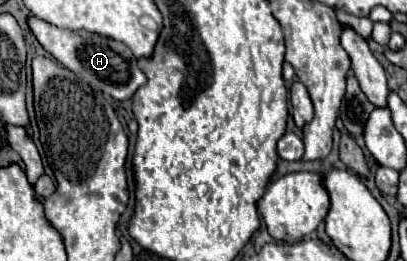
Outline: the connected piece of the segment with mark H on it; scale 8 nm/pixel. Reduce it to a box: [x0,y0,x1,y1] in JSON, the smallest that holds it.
[28,16,146,102]

